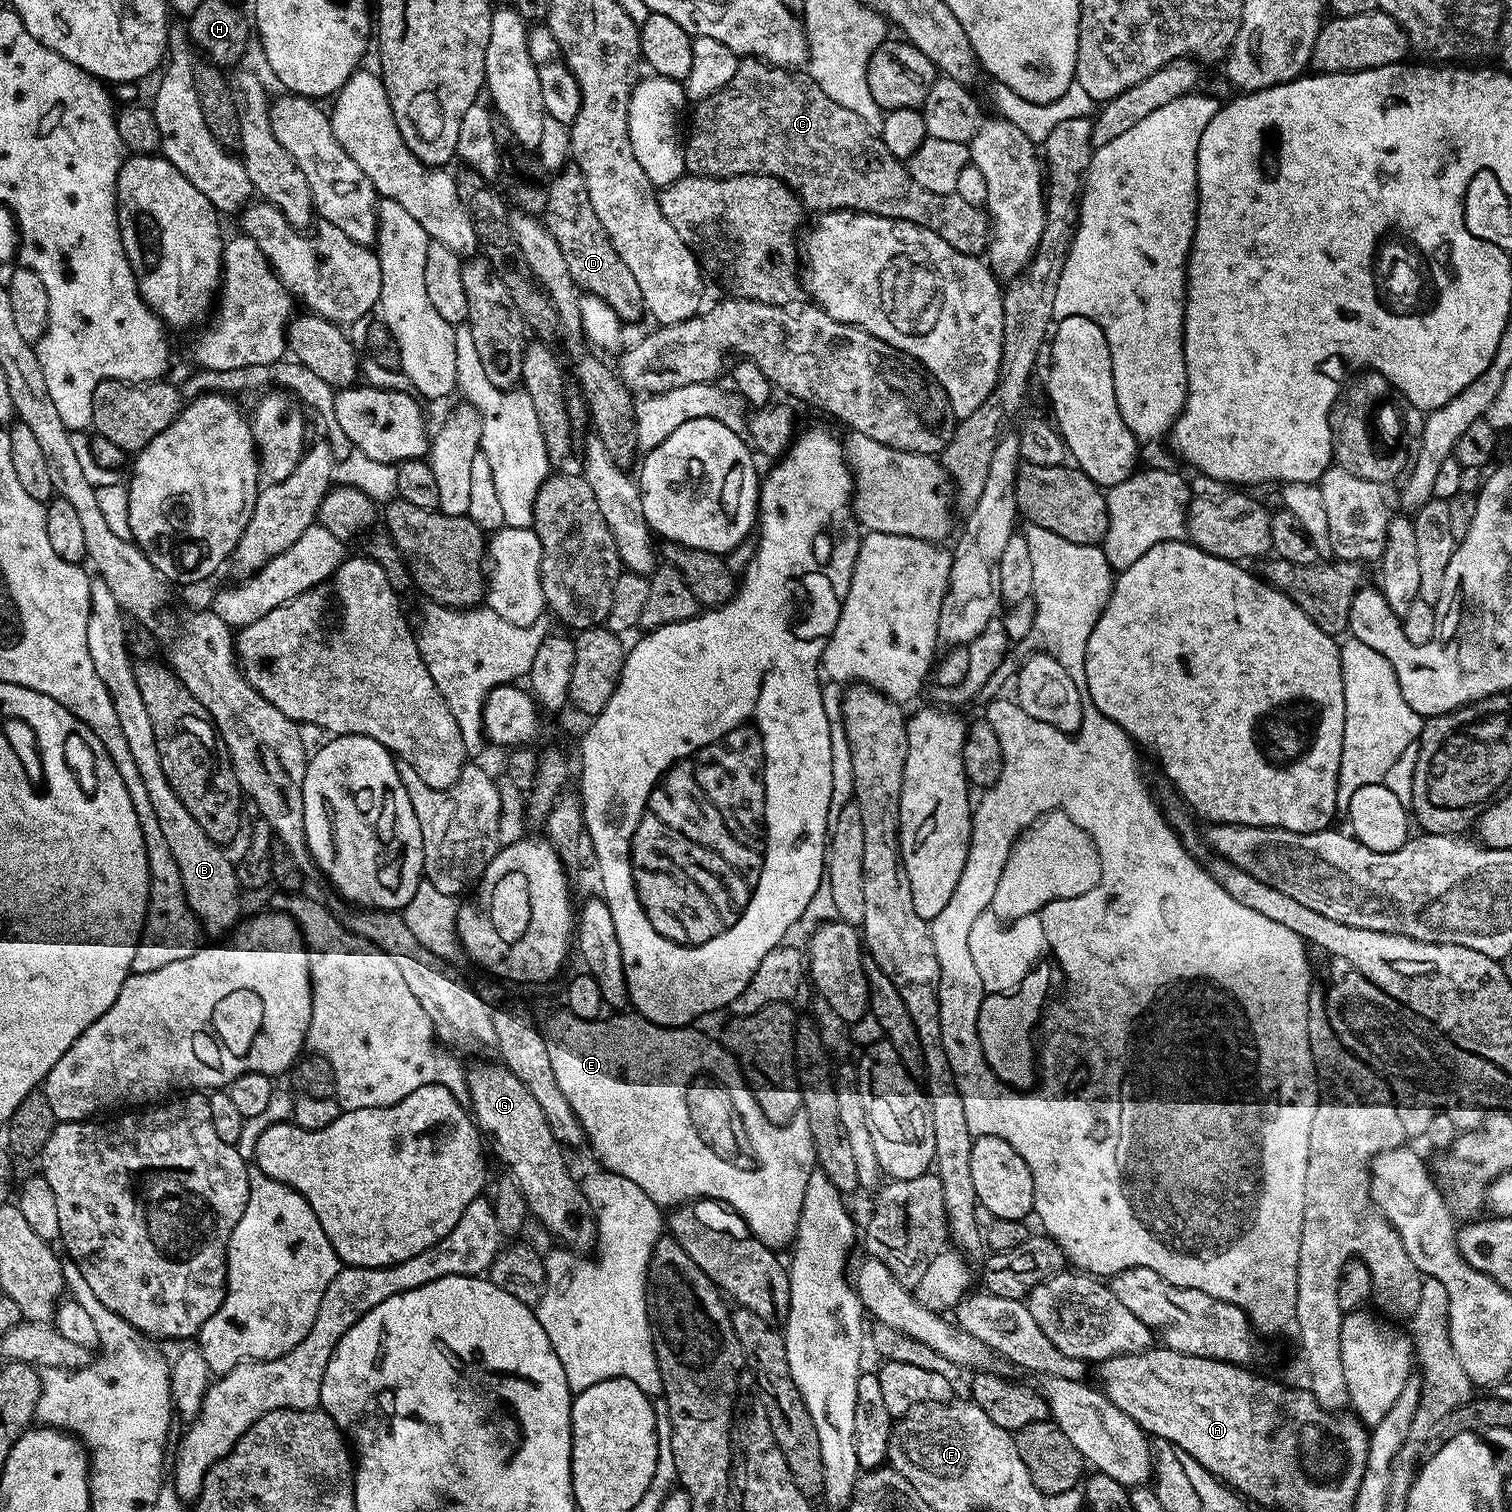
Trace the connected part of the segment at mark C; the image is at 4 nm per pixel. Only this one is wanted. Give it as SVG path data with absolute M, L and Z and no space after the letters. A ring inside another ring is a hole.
M755 58L741 59L734 78L730 78L730 82L726 82L726 86L722 86L722 90L710 94L704 100L695 101L693 108L696 109L693 112L691 109L690 112L692 129L689 132L687 129L686 143L684 144L684 167L691 175L718 176L721 178L726 176L751 176L753 174L774 176L800 197L805 209L817 208L815 211L820 214L847 210L849 212L874 214L882 218L890 218L891 220L905 220L911 224L922 226L934 234L938 234L938 238L950 242L950 246L954 246L954 250L958 250L967 256L980 256L987 249L990 239L990 221L987 211L983 207L975 208L970 206L970 202L965 202L961 196L955 194L943 196L942 194L934 194L934 190L926 190L926 186L918 186L918 182L914 182L914 178L908 172L905 161L899 160L894 154L890 154L890 150L885 146L883 140L880 139L877 133L871 132L864 125L862 118L858 118L858 114L853 114L851 110L846 110L846 106L838 106L838 102L826 98L826 93L822 91L822 86L818 86L818 82L814 82L812 77L803 71L769 66L763 60Z

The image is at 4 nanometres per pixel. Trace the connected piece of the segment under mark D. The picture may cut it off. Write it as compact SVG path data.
M565 166L555 173L553 180L556 181L547 185L548 197L542 219L550 234L554 234L558 250L562 250L562 258L566 258L570 278L574 278L577 289L606 302L606 306L614 310L621 322L636 320L640 315L643 317L646 309L642 290L638 290L634 274L630 274L626 262L618 258L618 250L614 250L606 230L602 230L602 222L598 222L598 214L594 214L594 206L590 206L590 194L586 190L580 169Z

